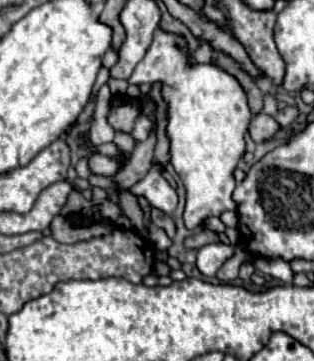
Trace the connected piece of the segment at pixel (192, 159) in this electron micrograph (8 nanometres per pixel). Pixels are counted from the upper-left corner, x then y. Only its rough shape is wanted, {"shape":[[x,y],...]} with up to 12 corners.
{"shape":[[158,27],[128,83],[162,85],[186,227],[236,209],[238,79]]}

